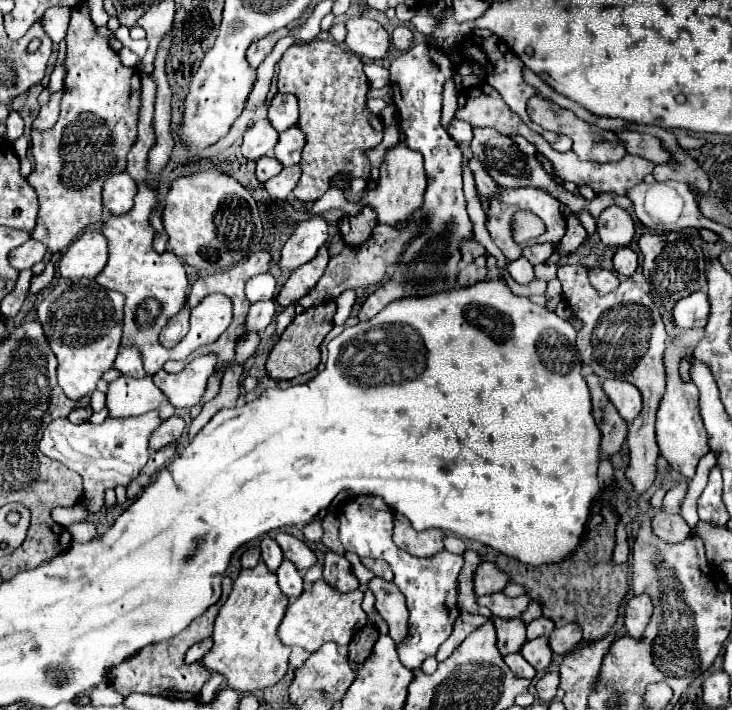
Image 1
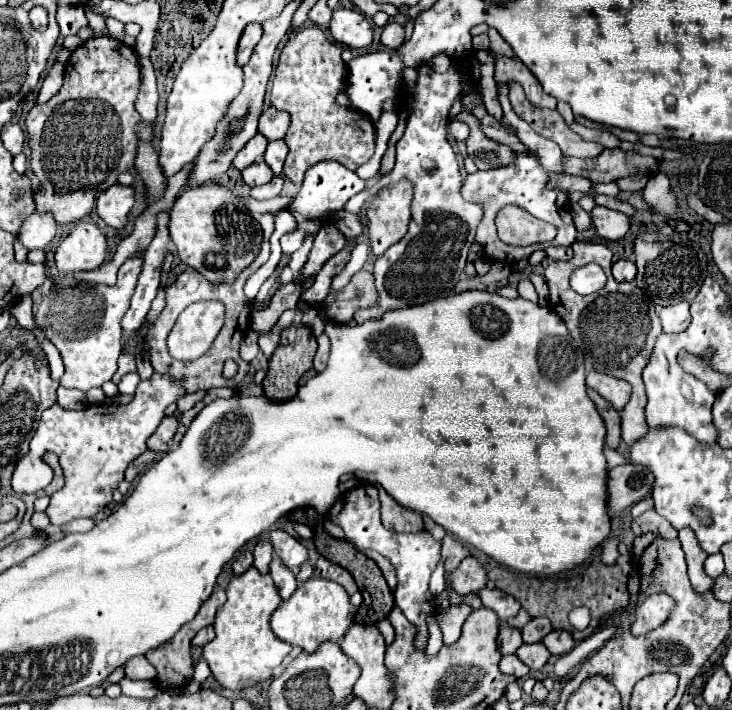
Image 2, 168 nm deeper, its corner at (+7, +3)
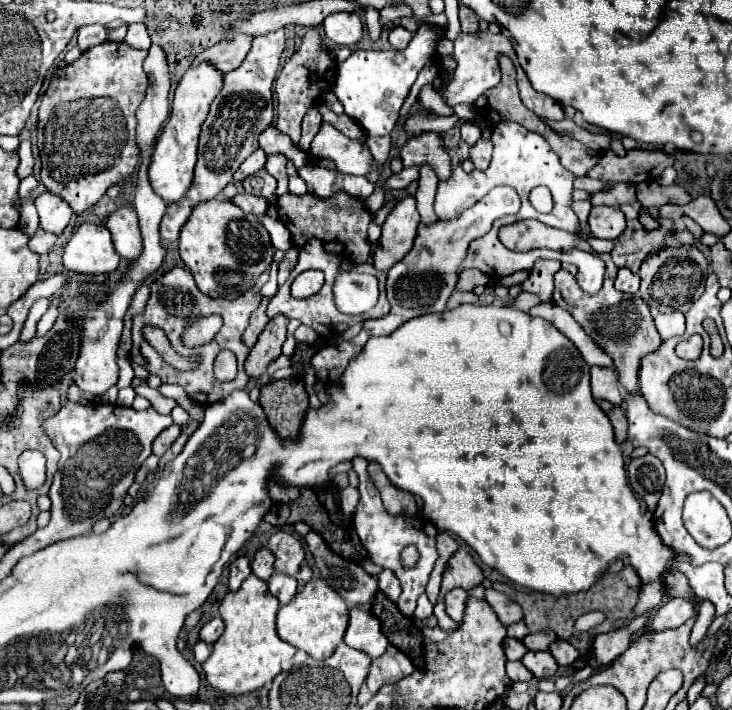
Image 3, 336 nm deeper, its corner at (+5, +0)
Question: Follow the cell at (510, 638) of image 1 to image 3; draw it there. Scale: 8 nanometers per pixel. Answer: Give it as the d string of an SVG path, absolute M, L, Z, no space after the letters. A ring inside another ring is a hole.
M508 637L506 641L504 641L504 653L506 653L506 657L508 657L508 661L520 661L524 655L526 655L526 645L522 643L522 641L518 641L518 639L512 639L512 637Z

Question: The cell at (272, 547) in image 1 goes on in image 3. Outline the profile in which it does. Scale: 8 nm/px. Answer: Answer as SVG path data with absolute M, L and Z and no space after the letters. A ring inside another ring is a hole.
M258 549L254 559L252 559L252 573L258 579L268 581L270 575L274 573L274 555L270 549Z

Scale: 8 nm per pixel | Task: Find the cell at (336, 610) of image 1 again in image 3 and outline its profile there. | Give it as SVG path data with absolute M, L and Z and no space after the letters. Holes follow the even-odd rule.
M324 579L308 581L290 603L280 607L276 619L276 631L280 639L294 645L296 649L306 651L314 659L330 657L342 643L346 627L348 627L346 601L342 601L342 597L330 585L326 585Z

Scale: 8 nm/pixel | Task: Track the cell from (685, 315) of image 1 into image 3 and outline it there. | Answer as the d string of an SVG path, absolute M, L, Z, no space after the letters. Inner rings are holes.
M680 311L674 313L660 313L654 317L654 325L662 339L670 339L676 335L684 335L684 315Z

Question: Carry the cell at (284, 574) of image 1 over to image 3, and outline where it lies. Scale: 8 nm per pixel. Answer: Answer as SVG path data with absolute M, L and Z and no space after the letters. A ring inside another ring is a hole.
M274 573L268 579L268 589L284 605L284 603L290 603L290 599L294 599L294 595L298 591L298 583L296 583L294 577L288 577L288 575L282 575L282 573Z

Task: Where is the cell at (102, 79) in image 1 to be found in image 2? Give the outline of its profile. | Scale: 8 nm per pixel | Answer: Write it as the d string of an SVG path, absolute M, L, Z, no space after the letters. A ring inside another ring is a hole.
M96 36L78 46L64 70L64 84L60 92L46 104L36 104L26 116L26 130L32 148L32 172L40 180L40 190L34 194L36 212L52 212L56 224L66 226L82 220L94 208L94 202L102 188L110 188L122 172L136 176L136 124L140 114L134 108L134 100L140 88L140 66L136 50L128 48L116 38Z

